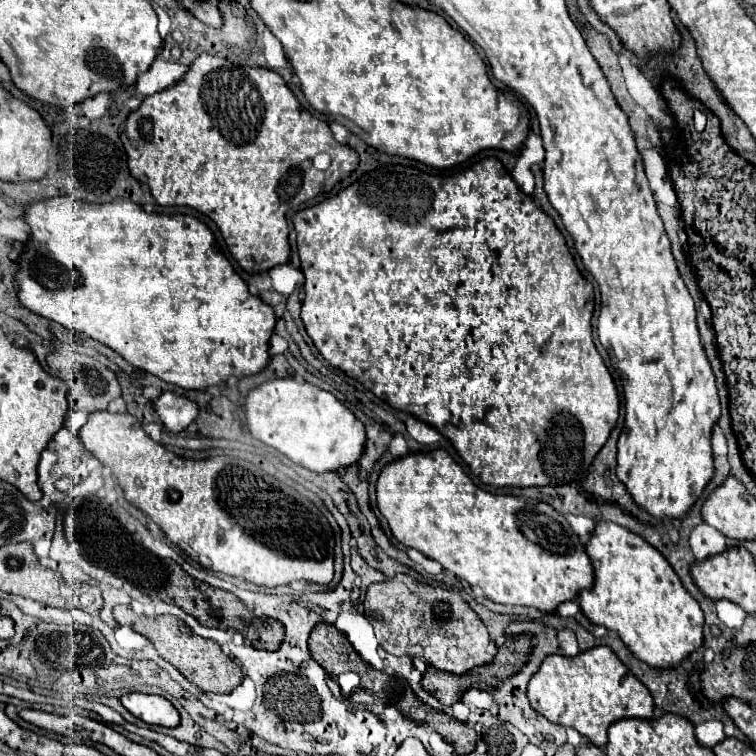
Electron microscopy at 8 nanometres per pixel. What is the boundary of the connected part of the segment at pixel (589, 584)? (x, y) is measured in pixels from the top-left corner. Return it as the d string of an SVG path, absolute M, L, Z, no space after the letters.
M441 448L423 454L415 452L385 466L377 480L377 506L387 518L393 536L403 546L417 548L427 558L437 560L447 572L453 572L469 586L481 588L483 594L497 604L531 606L551 614L559 604L575 600L581 590L593 588L593 566L585 544L563 514L545 502L497 496L481 490Z

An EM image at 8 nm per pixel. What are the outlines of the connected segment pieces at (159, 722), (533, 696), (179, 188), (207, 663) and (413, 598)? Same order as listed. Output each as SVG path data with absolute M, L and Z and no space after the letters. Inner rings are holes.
M123 694L121 696L123 706L137 716L139 720L155 726L179 726L179 712L175 706L165 700L163 696L151 696L151 694Z
M607 646L585 650L575 658L547 656L529 680L527 696L533 710L549 722L575 728L599 748L607 744L607 730L613 722L623 718L653 718L653 698L649 690Z
M201 54L191 64L189 72L185 74L185 78L177 86L167 88L167 90L161 90L161 92L157 92L153 96L147 96L141 102L141 106L135 112L129 114L129 118L127 118L127 130L121 136L121 140L123 140L123 146L125 146L127 156L129 156L129 170L131 170L133 178L137 178L139 182L143 182L143 184L149 186L155 202L159 206L191 206L191 208L199 210L201 214L205 214L207 218L211 218L219 226L219 230L221 230L221 234L223 234L223 238L225 238L225 242L227 242L233 258L249 274L267 272L267 270L271 270L277 264L289 262L291 246L289 246L287 214L293 214L295 212L293 206L301 206L303 202L315 198L317 194L323 194L323 192L333 190L333 186L337 182L341 182L343 178L347 178L359 166L357 152L353 148L349 148L349 146L339 144L333 138L333 134L329 130L329 124L323 122L323 120L319 120L319 118L315 118L313 114L309 114L299 104L299 100L295 98L295 94L289 90L289 86L285 84L285 80L277 72L267 70L267 68L249 68L249 66L233 64L233 62L229 62L225 58L219 58L219 56L213 56L213 54Z
M117 606L113 612L115 612L115 620L119 624L127 624L135 632L149 638L155 644L157 652L167 662L171 662L177 670L181 670L181 674L185 674L185 678L189 682L193 682L195 686L199 686L201 690L229 694L229 692L233 692L233 688L237 688L241 684L241 680L243 680L241 668L229 656L223 654L221 646L213 640L205 640L205 638L193 634L181 620L177 620L173 616L155 616L155 618L137 616L127 606ZM219 682L223 682L223 684L219 684Z
M397 574L391 580L371 584L363 608L381 648L389 654L417 656L429 666L451 674L465 674L475 666L491 662L495 656L485 624L455 590L419 584L407 574Z

